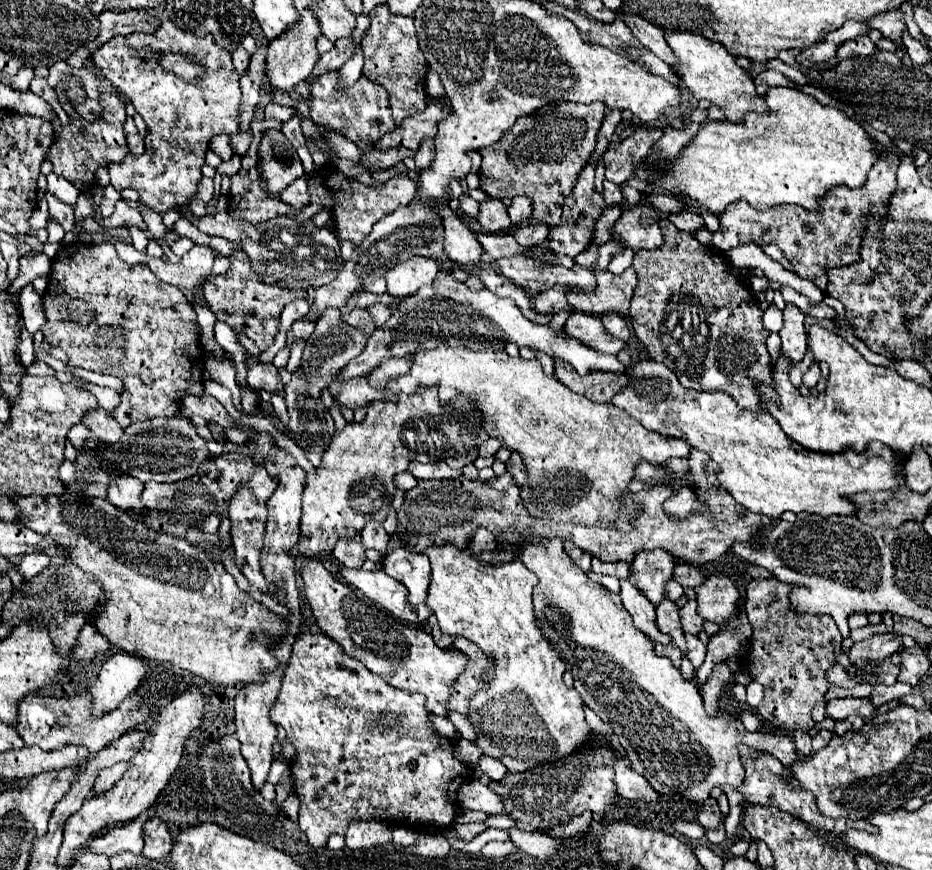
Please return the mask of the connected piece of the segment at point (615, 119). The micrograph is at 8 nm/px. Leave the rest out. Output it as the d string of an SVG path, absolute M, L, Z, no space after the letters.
M617 109L610 110L608 115L605 116L604 122L598 132L594 152L592 152L592 156L590 156L590 160L592 160L594 164L600 160L603 153L607 149L610 139L621 120L621 112Z

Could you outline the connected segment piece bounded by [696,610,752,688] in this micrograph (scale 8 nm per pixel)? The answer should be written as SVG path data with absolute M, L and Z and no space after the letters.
M740 610L740 614L732 620L732 622L726 622L722 632L712 636L710 642L708 642L708 652L706 652L706 660L704 664L696 670L696 684L698 688L702 688L702 684L708 680L708 676L712 674L712 668L720 662L724 662L726 658L730 656L736 656L738 654L738 648L740 648L740 642L744 638L750 638L752 636L752 628L746 620L746 614Z

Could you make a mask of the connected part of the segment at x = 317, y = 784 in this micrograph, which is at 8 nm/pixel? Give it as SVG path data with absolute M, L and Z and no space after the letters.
M298 634L270 718L286 730L286 738L296 748L292 778L300 798L298 822L314 850L324 848L326 838L332 834L344 836L352 820L384 820L424 832L432 830L432 824L436 830L444 830L444 826L454 822L458 814L458 788L472 778L472 770L456 760L454 742L442 736L430 722L424 696L388 686L364 664L346 656L326 634Z

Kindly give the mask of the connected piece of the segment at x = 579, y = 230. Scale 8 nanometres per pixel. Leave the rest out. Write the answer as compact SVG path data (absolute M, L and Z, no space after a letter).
M592 162L584 166L584 170L578 176L576 188L564 200L564 212L562 212L560 226L552 226L550 228L548 242L550 242L550 248L554 252L558 252L558 254L566 254L566 256L572 256L574 258L578 252L582 252L584 248L588 248L590 242L592 242L592 238L594 238L596 220L608 208L606 202L604 202L604 196L600 192L596 192L596 188L594 188L594 170L596 170L596 166Z

